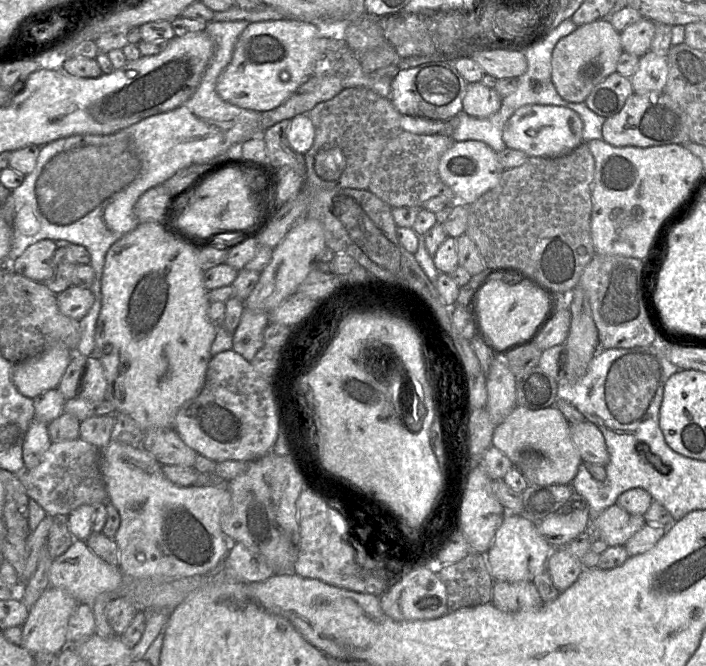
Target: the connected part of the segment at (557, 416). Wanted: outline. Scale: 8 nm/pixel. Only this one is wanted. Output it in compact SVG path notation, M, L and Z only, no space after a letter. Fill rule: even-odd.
M517 405L504 421L496 426L492 445L501 450L513 462L513 466L524 451L533 450L542 454L543 466L536 472L535 481L527 479L529 485L570 484L583 462L572 440L570 424L565 415L555 406L533 410Z

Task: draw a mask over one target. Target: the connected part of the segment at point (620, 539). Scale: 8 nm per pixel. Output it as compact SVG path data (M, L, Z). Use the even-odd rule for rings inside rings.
M614 504L591 520L588 531L596 531L611 546L625 543L647 524L644 515L633 514Z

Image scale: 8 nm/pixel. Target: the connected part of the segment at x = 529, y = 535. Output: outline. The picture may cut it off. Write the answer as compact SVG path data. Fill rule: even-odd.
M507 512L486 553L486 564L495 581L533 582L535 577L546 568L553 550L553 546L539 532L536 523L516 513Z

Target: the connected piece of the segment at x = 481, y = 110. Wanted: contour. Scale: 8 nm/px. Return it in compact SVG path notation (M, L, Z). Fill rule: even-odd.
M481 82L468 83L463 110L475 118L487 118L500 110L502 100L494 88L489 88Z

